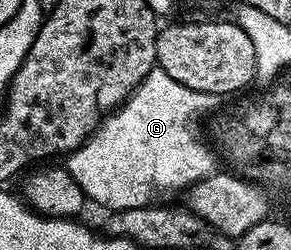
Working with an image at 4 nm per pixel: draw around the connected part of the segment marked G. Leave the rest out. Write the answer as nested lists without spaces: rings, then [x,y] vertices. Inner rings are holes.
[[[153,68],[146,76],[146,80],[142,80],[142,84],[138,89],[135,90],[117,110],[111,111],[111,113],[101,121],[100,125],[96,127],[95,132],[88,137],[77,150],[73,150],[71,154],[67,155],[66,169],[70,172],[70,176],[74,176],[78,188],[82,188],[85,199],[87,199],[89,203],[97,202],[98,205],[105,206],[108,212],[146,206],[163,199],[160,198],[163,194],[176,194],[179,190],[181,190],[181,192],[187,191],[204,178],[209,178],[210,175],[217,173],[218,170],[218,158],[214,153],[213,147],[206,141],[205,135],[204,138],[200,135],[200,125],[203,124],[204,117],[206,117],[208,113],[211,115],[213,111],[217,109],[217,107],[215,108],[216,102],[218,102],[217,95],[198,92],[194,88],[186,88],[186,84],[178,84],[178,80],[174,80],[174,76],[170,76],[165,70]]]

